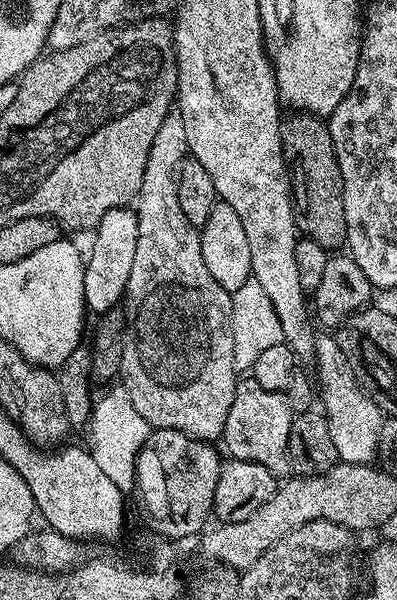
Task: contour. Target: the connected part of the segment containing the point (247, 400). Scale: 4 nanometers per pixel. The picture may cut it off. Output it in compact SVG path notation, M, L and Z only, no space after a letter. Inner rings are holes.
M252 376L239 381L232 408L228 408L228 420L224 424L221 441L226 442L226 454L231 458L248 460L252 464L264 464L275 476L291 473L290 429L295 413L286 401L285 393L260 388Z

